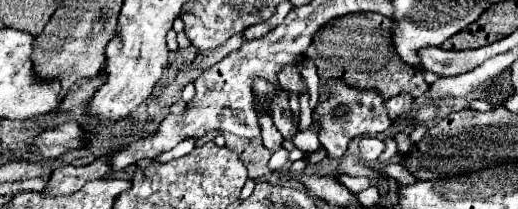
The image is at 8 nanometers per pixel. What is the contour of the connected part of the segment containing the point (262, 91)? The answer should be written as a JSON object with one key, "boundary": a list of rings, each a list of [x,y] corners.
{"boundary":[[[258,78],[258,80],[252,82],[252,88],[256,92],[256,112],[258,112],[258,116],[262,116],[262,114],[270,116],[272,114],[270,104],[280,94],[280,90],[282,90],[280,84],[270,84],[270,82]]]}

